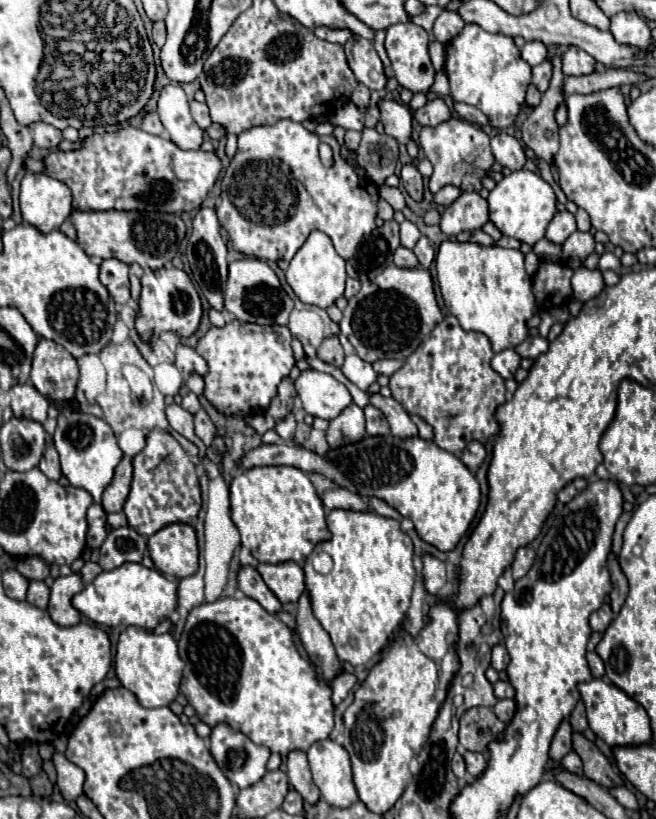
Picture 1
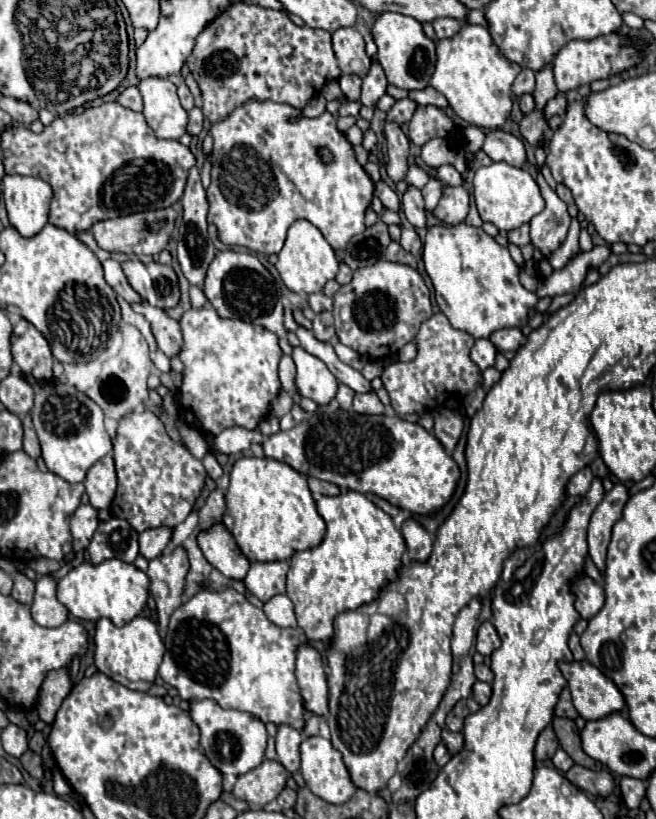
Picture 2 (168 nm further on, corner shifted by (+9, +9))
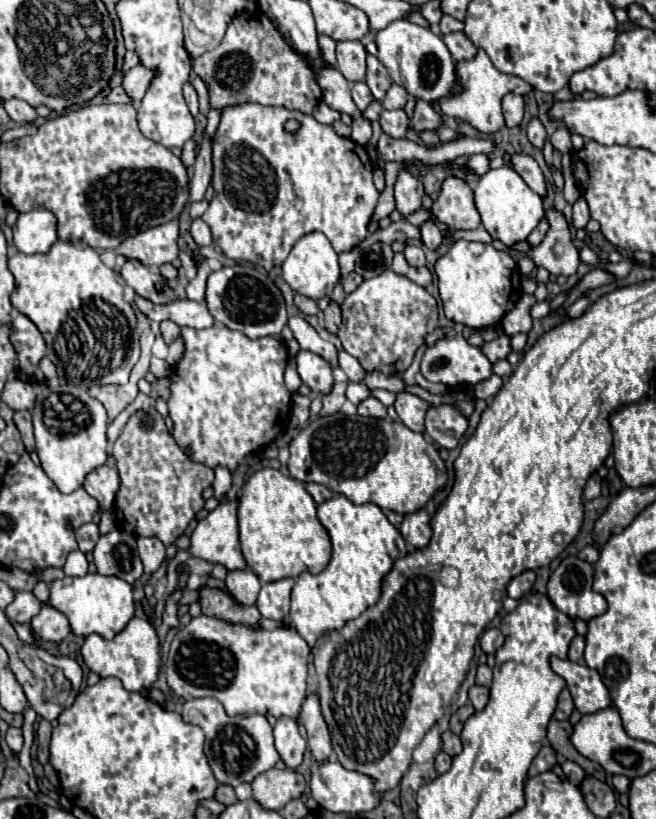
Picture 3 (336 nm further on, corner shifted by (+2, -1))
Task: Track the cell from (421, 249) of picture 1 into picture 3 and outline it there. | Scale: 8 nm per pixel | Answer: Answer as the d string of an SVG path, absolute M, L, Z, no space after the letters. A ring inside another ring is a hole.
M406 246L404 256L406 256L406 262L410 266L414 266L414 268L424 266L424 252L422 252L422 248L418 248L418 246Z

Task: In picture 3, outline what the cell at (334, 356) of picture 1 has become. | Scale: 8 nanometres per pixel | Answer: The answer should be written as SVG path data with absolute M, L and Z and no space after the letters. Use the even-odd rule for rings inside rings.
M330 300L328 308L324 310L324 328L330 332L330 334L336 334L338 332L338 326L342 324L342 316L340 316L340 306Z

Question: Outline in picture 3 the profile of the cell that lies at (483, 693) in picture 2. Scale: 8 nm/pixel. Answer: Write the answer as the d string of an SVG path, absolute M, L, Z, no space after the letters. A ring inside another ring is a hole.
M472 686L470 690L468 690L468 698L470 698L470 702L472 702L472 706L476 708L476 710L482 710L484 706L486 706L486 702L488 702L488 696L490 696L490 690L486 688L486 686Z

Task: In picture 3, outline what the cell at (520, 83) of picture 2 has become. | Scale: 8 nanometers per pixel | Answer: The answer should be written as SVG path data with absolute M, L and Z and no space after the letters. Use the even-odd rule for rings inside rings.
M506 94L502 98L502 114L504 114L508 128L518 126L522 122L522 114L524 114L524 98L518 94Z

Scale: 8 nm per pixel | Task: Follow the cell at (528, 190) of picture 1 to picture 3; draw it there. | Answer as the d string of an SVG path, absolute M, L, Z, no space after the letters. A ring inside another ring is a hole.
M502 166L486 172L474 188L474 204L482 216L482 224L488 234L494 240L504 242L506 246L526 240L528 234L544 218L542 198L528 188L528 184L518 176L518 172L514 172L512 166Z

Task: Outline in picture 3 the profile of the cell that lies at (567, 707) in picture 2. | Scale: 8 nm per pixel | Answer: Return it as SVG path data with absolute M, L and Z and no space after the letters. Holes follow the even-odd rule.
M564 688L558 696L558 704L556 704L556 712L554 712L554 718L556 720L568 720L568 716L572 714L574 710L574 704L572 704L572 696L570 692Z

